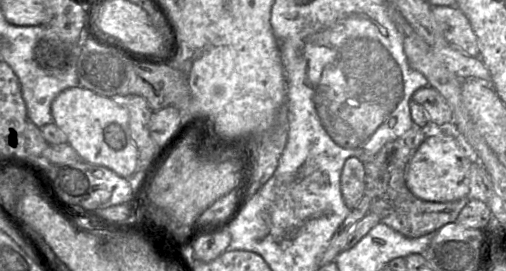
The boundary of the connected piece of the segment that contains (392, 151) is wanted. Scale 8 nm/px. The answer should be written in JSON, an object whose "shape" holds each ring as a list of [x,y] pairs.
{"shape":[[[432,125],[420,128],[413,126],[397,139],[386,143],[371,161],[365,164],[365,193],[370,197],[369,213],[375,213],[380,221],[390,226],[395,231],[410,238],[418,238],[429,233],[435,233],[442,226],[453,223],[465,205],[470,201],[467,196],[451,202],[430,202],[416,197],[406,185],[406,168],[410,159],[415,154],[422,142],[431,134],[443,133],[438,126]]]}

